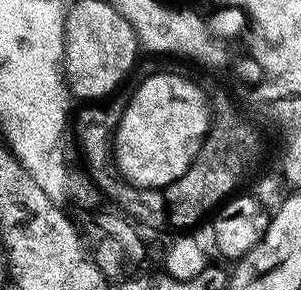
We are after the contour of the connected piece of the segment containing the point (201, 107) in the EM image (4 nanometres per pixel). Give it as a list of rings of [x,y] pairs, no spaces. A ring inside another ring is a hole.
[[[157,74],[137,90],[129,102],[121,127],[115,130],[115,166],[122,178],[142,190],[164,191],[192,167],[211,125],[210,95],[200,90],[189,78],[181,74]]]

